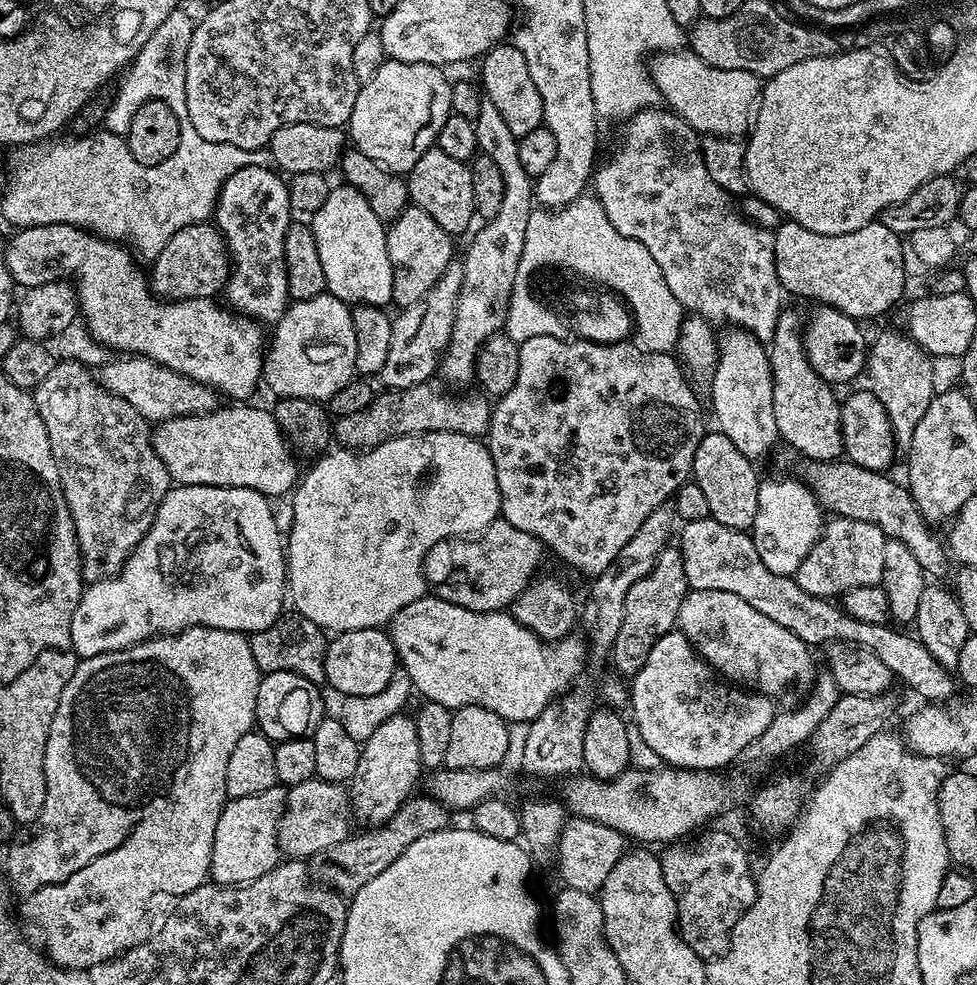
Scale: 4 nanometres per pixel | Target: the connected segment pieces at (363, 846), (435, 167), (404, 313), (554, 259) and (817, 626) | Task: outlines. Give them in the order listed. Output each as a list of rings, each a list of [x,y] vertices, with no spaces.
[[[413,794],[397,810],[394,818],[390,818],[384,824],[360,830],[364,832],[357,831],[342,842],[337,842],[335,846],[326,846],[326,850],[318,850],[318,854],[310,857],[312,878],[317,884],[334,888],[341,896],[351,898],[358,890],[362,890],[362,886],[366,886],[366,882],[378,878],[378,874],[382,874],[382,870],[386,870],[386,866],[390,866],[394,858],[398,858],[407,848],[414,846],[418,838],[426,838],[426,834],[434,834],[449,827],[448,816],[450,816],[449,809],[440,801],[432,799],[431,795]]]
[[[433,147],[414,162],[414,166],[406,173],[408,182],[408,198],[415,207],[426,210],[442,230],[450,234],[464,232],[473,227],[472,220],[477,219],[474,206],[474,182],[472,169],[465,161],[450,158],[450,154],[442,154],[442,150]]]
[[[453,262],[446,266],[442,278],[418,302],[405,304],[400,313],[392,316],[390,351],[378,377],[385,389],[409,388],[427,384],[437,375],[440,359],[448,349],[450,334],[454,330],[458,300],[464,282],[463,263]]]
[[[592,194],[579,196],[574,203],[561,208],[533,211],[532,217],[526,222],[526,246],[522,246],[522,258],[518,261],[518,274],[514,277],[514,290],[510,294],[508,317],[504,323],[506,335],[510,339],[519,342],[526,338],[561,335],[561,313],[557,309],[548,309],[547,306],[538,302],[529,294],[527,288],[528,275],[532,269],[540,272],[541,269],[548,268],[550,263],[616,293],[628,305],[634,317],[634,328],[638,336],[640,332],[638,340],[644,351],[671,353],[679,345],[680,327],[684,321],[686,309],[680,305],[678,298],[674,298],[670,286],[666,286],[666,278],[662,278],[662,270],[658,270],[658,262],[654,262],[650,250],[646,250],[642,242],[634,242],[634,238],[626,238],[626,234],[618,234],[610,218],[606,218],[606,210],[602,210],[600,201]]]
[[[711,518],[689,520],[683,527],[678,532],[678,547],[686,566],[689,589],[726,590],[726,594],[738,594],[738,598],[742,598],[742,602],[750,602],[758,614],[766,614],[766,618],[786,626],[786,630],[798,634],[798,638],[809,646],[839,642],[855,644],[878,654],[878,658],[882,658],[883,664],[892,671],[893,677],[899,681],[901,679],[906,687],[913,688],[921,696],[921,701],[948,702],[953,699],[952,691],[958,688],[953,673],[942,667],[915,635],[908,633],[907,636],[904,633],[907,631],[891,623],[858,622],[858,618],[849,616],[843,607],[836,605],[835,608],[831,599],[806,594],[795,578],[774,574],[774,570],[770,570],[766,562],[758,558],[758,550],[748,532],[727,528],[722,526],[722,522]]]

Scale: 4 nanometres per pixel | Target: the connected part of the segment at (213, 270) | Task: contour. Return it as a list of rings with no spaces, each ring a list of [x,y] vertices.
[[[215,223],[182,226],[182,230],[178,230],[166,246],[162,246],[156,259],[151,261],[150,268],[150,283],[157,296],[165,300],[207,300],[223,293],[228,283],[228,243]]]

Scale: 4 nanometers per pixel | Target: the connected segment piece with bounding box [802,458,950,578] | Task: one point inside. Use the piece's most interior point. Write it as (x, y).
(845, 489)

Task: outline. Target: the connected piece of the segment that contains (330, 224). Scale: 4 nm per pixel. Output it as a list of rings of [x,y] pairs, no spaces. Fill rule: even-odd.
[[[347,186],[333,187],[326,202],[310,217],[314,242],[318,242],[318,258],[322,262],[322,274],[326,274],[327,295],[338,298],[344,304],[355,306],[369,304],[384,308],[392,304],[394,274],[390,254],[386,246],[385,221],[370,210],[370,202]]]

